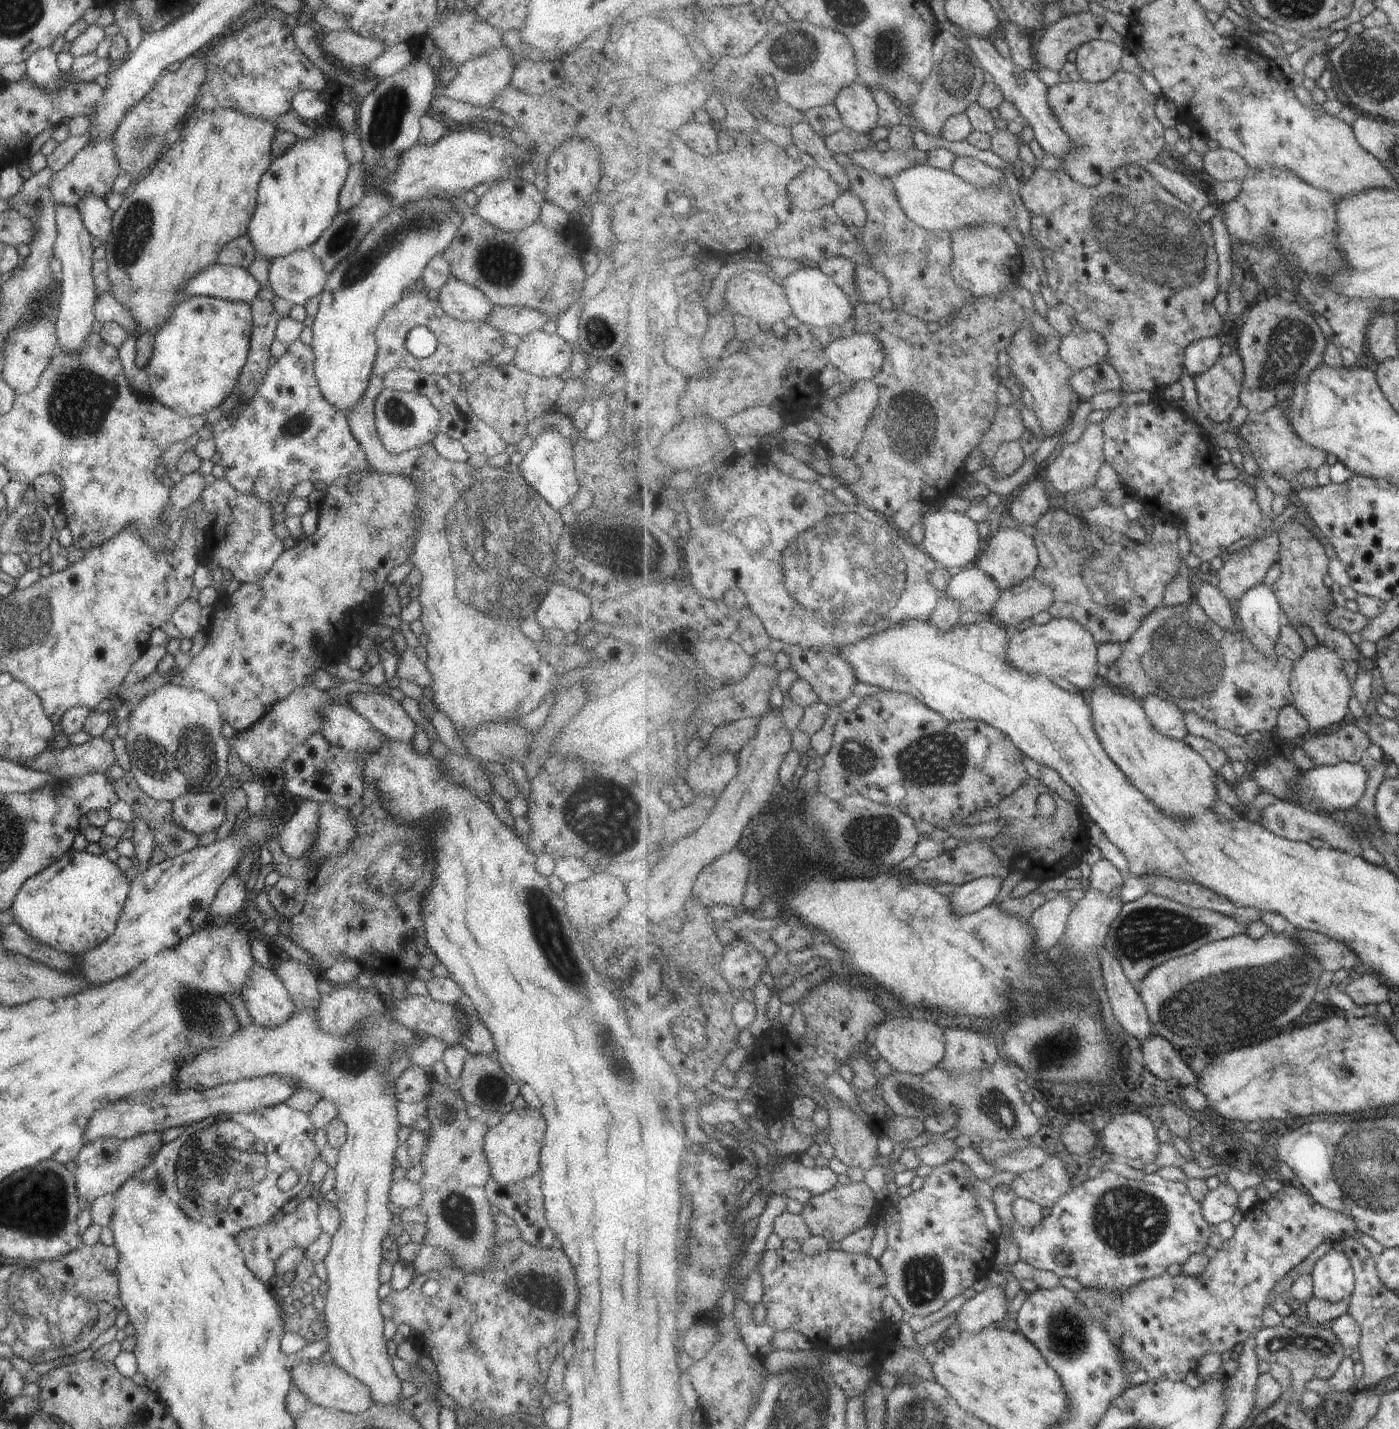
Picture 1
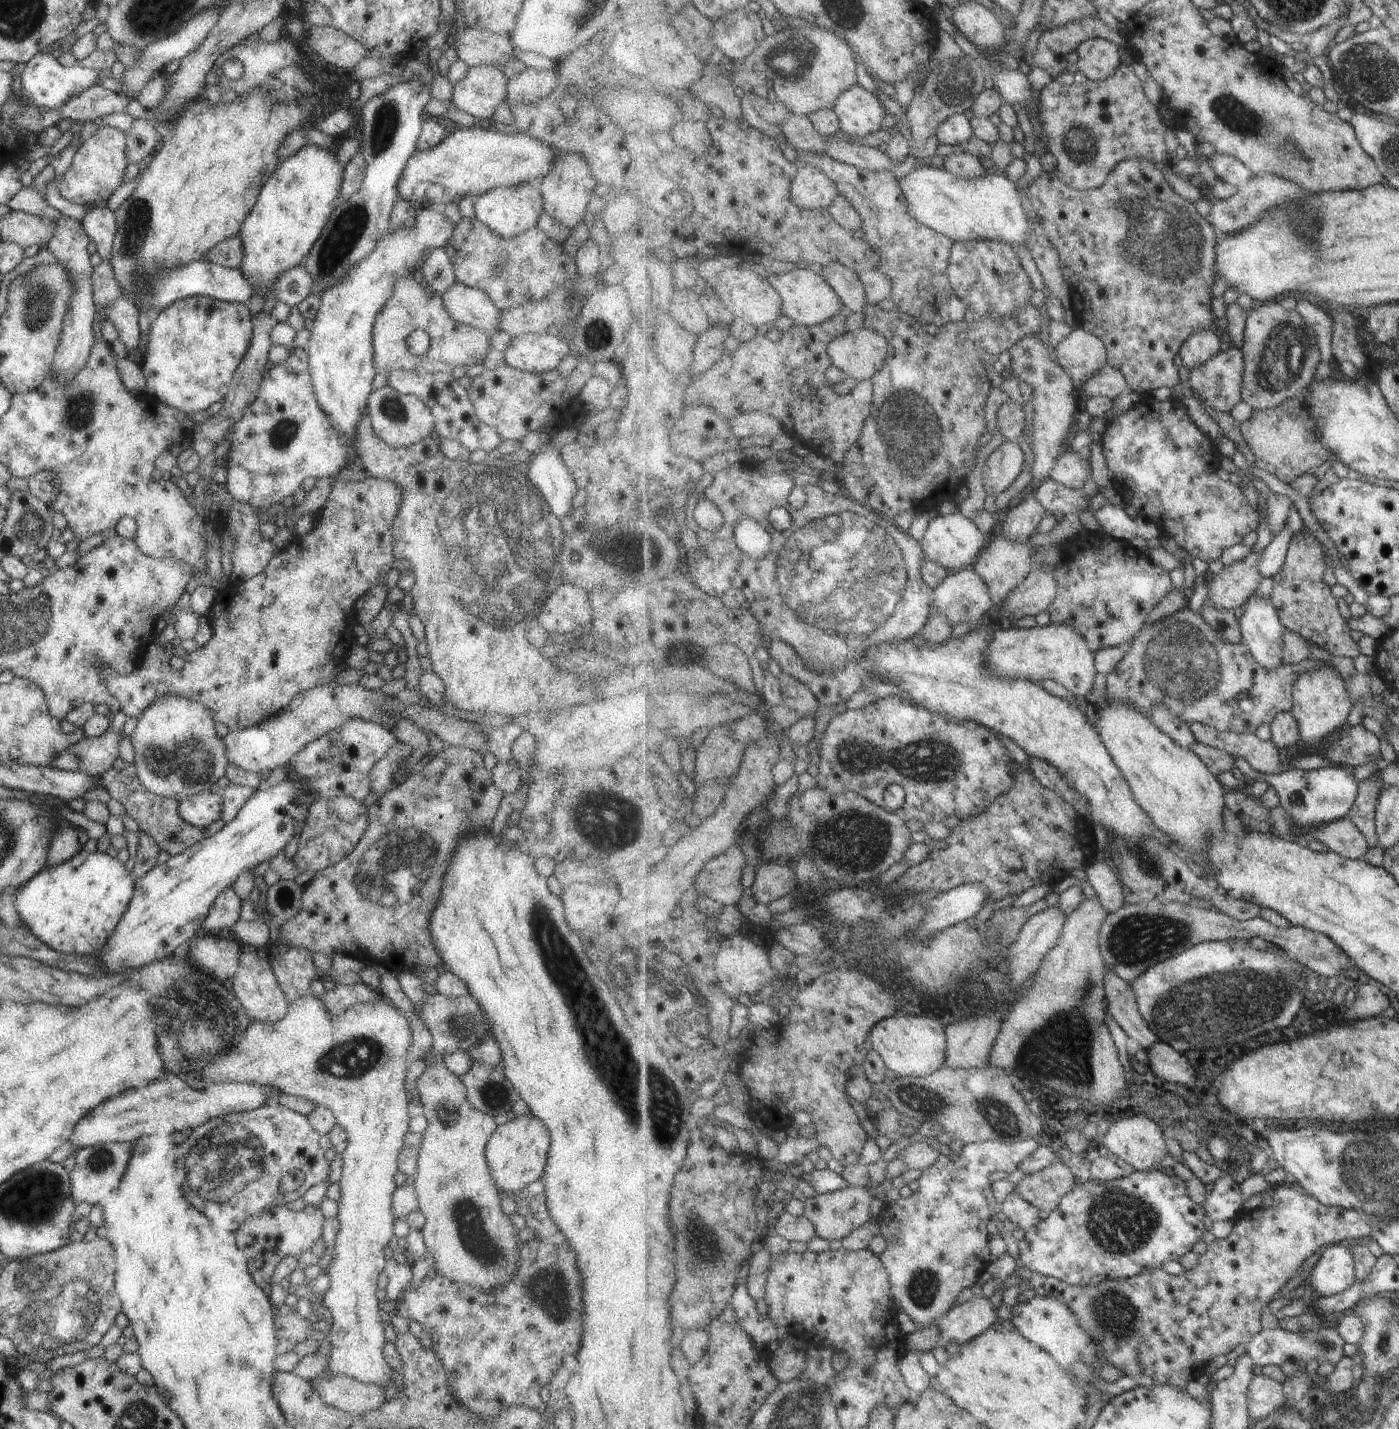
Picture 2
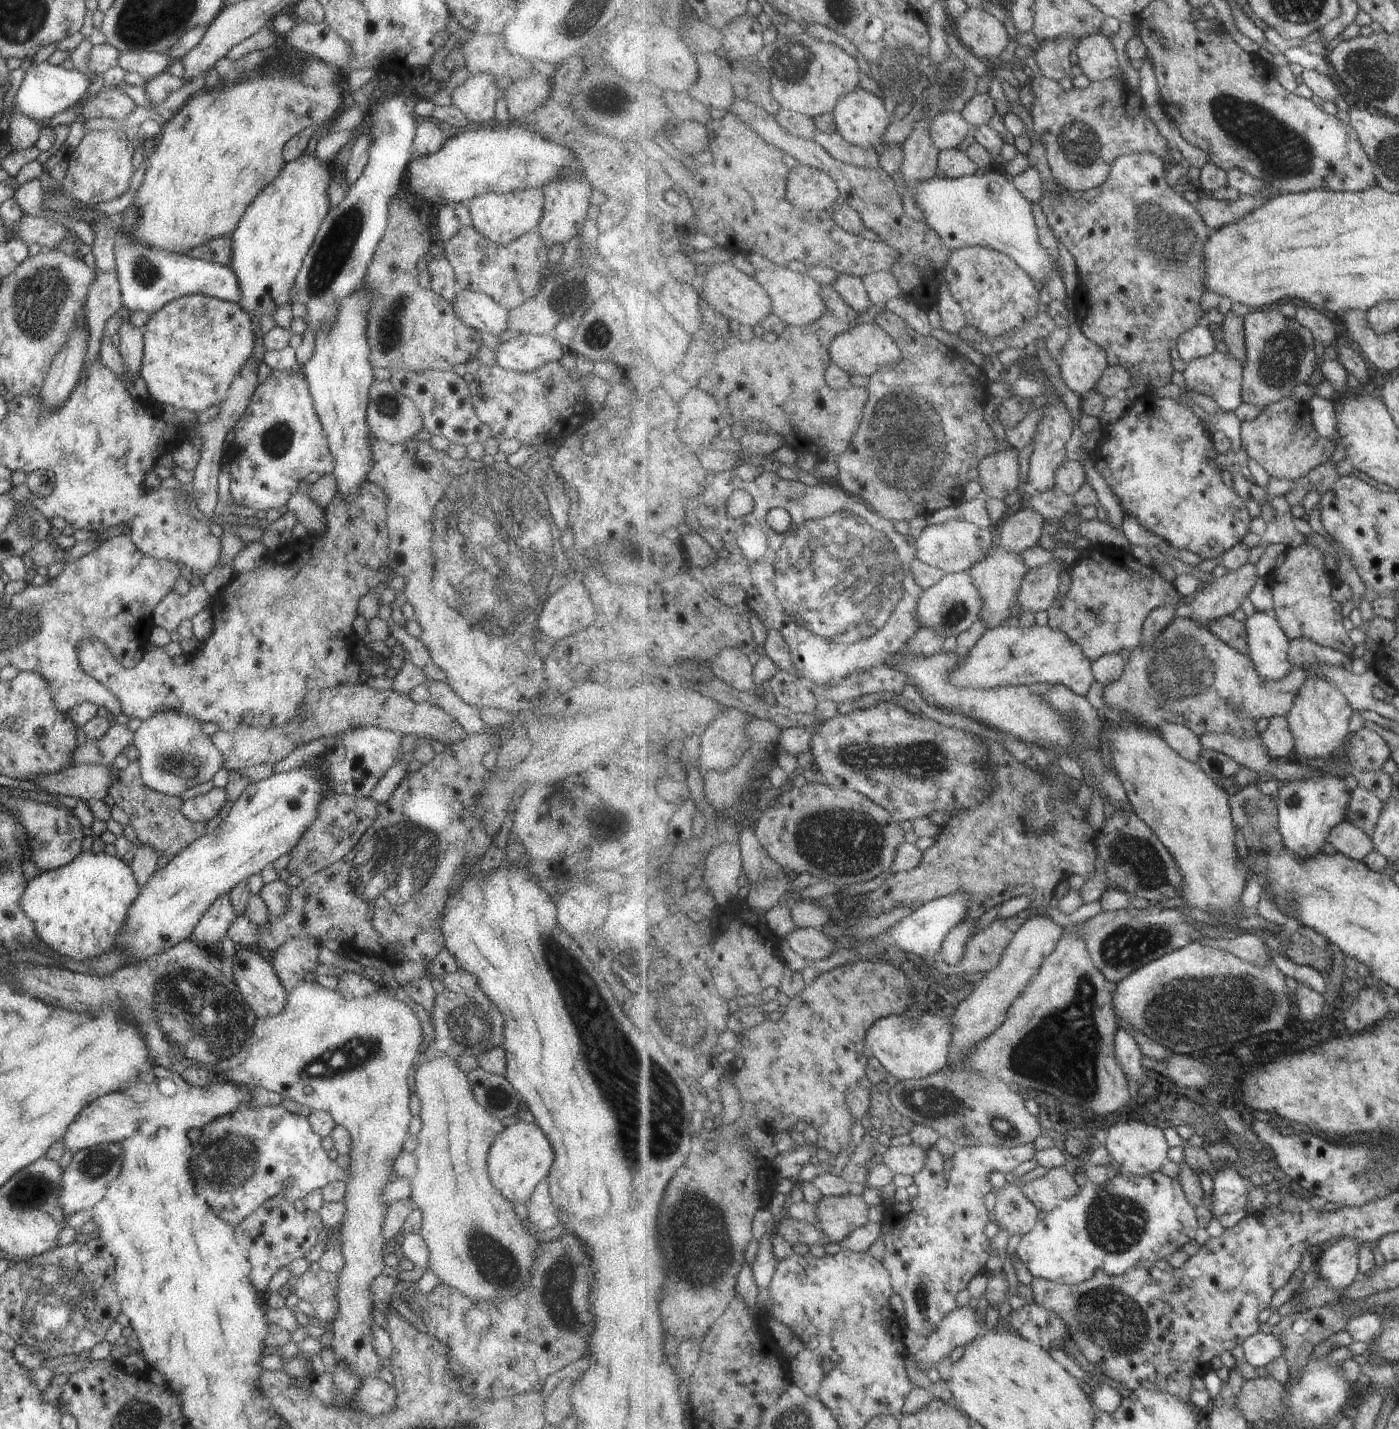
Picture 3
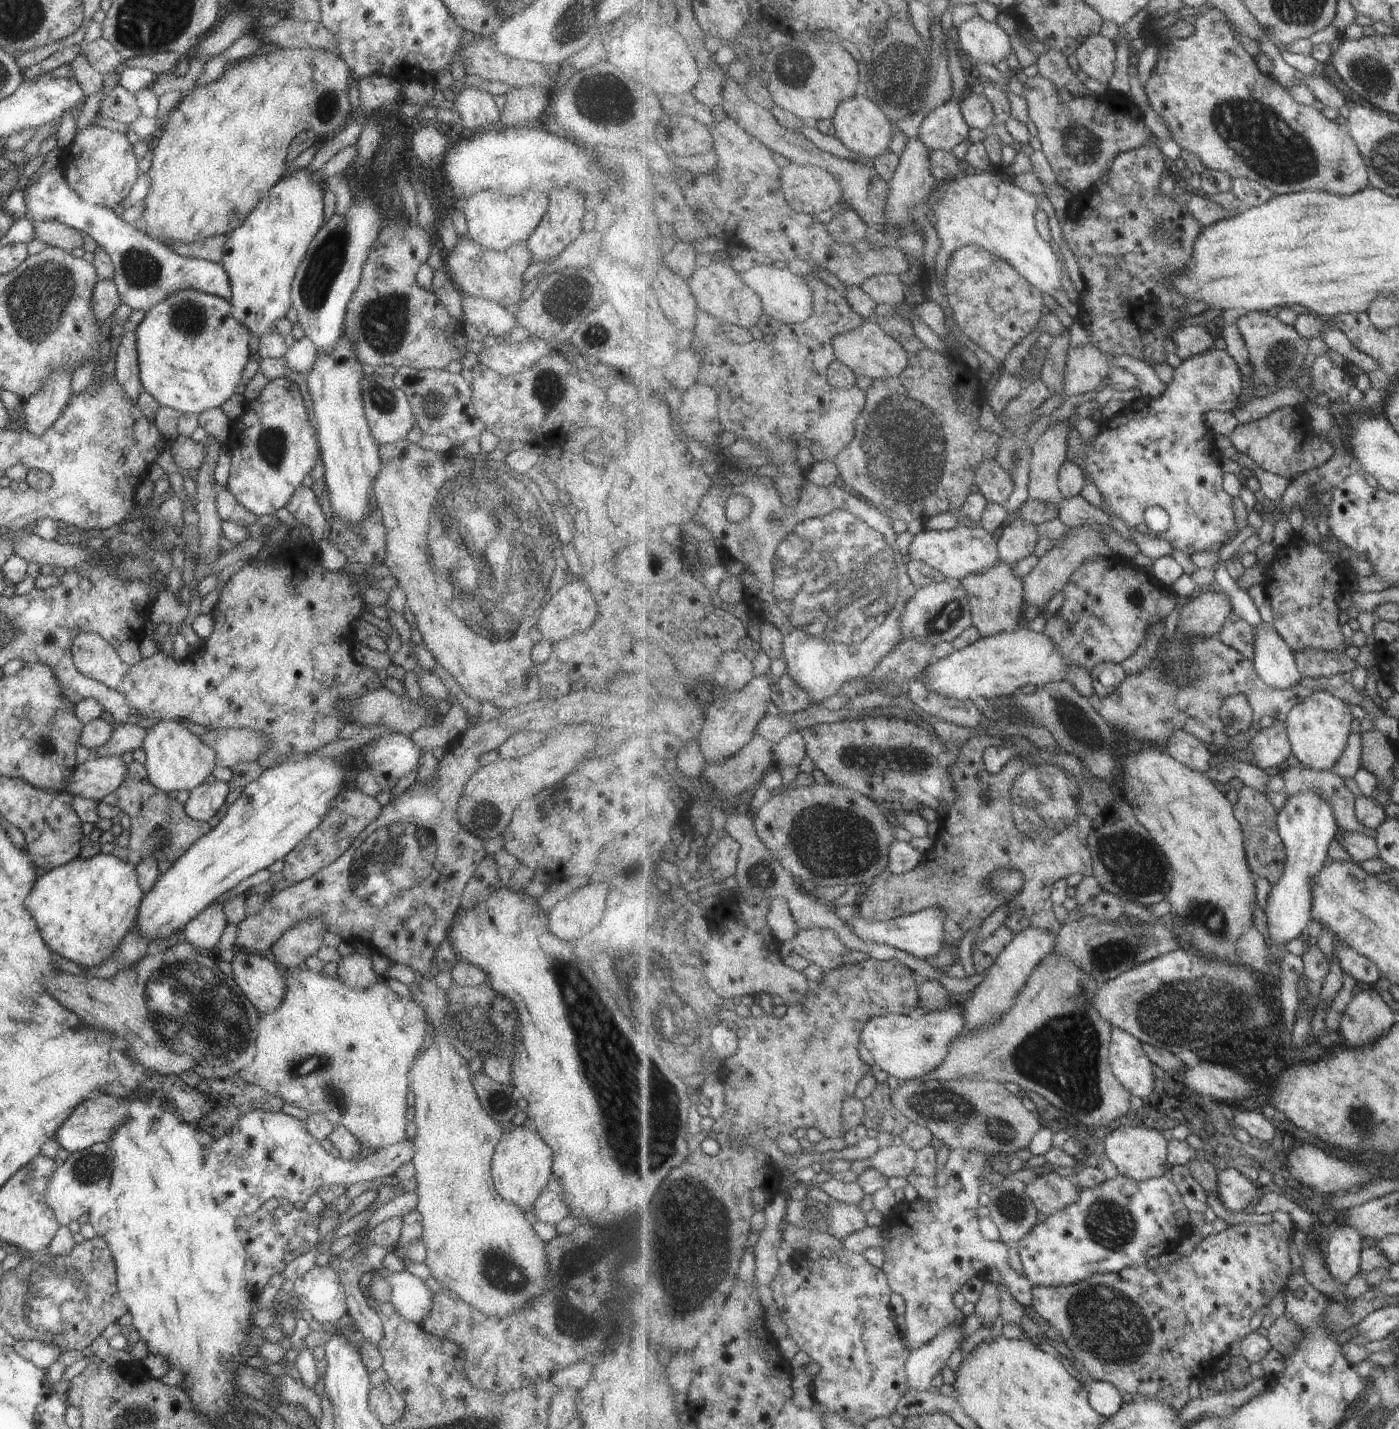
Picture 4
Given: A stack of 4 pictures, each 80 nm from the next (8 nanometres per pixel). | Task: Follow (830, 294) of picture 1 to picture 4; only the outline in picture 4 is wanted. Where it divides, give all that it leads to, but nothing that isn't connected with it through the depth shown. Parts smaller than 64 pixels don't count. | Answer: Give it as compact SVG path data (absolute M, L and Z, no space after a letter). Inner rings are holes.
M773 264L768 266L756 266L745 272L740 272L744 282L760 296L764 302L764 312L776 321L792 325L804 323L810 320L816 313L815 296L812 296L812 288L808 284L808 276L796 276L790 268L785 265Z

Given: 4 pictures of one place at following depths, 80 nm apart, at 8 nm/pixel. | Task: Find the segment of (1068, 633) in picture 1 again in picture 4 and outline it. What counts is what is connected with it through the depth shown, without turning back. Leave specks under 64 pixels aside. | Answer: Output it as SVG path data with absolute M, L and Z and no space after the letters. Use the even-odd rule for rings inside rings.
M1029 626L1018 632L1004 632L1000 636L981 638L979 641L955 651L939 660L934 660L926 674L926 689L939 696L957 700L958 704L966 700L976 701L980 698L994 699L1005 695L1016 695L1021 688L1032 684L1041 686L1067 679L1072 681L1083 696L1090 697L1096 693L1095 682L1087 666L1072 664L1064 658L1058 644L1046 632L1038 634Z

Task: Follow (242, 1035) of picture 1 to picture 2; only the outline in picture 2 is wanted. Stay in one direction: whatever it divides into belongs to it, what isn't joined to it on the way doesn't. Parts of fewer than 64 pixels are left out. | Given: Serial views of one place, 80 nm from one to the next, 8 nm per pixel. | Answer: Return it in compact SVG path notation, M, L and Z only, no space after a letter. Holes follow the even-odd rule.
M318 990L317 993L302 994L302 996L296 996L296 1000L292 1000L288 1006L288 1013L282 1020L277 1022L259 1022L252 1021L250 1026L246 1028L244 1034L244 1042L240 1042L240 1046L236 1046L236 1050L226 1056L224 1060L216 1060L212 1064L203 1063L197 1066L200 1069L200 1074L204 1076L202 1080L206 1082L206 1085L232 1083L232 1082L248 1082L252 1084L260 1084L260 1086L266 1086L266 1088L272 1088L272 1090L278 1090L278 1093L286 1095L295 1095L304 1097L317 1106L324 1106L324 1108L330 1108L336 1118L337 1124L344 1128L347 1134L348 1144L347 1148L342 1153L342 1178L340 1178L339 1184L341 1189L340 1200L338 1201L338 1221L340 1229L338 1236L336 1236L336 1246L334 1246L334 1260L330 1264L327 1272L330 1276L330 1288L328 1292L324 1294L322 1301L326 1307L327 1318L330 1321L331 1329L326 1336L328 1341L332 1342L332 1348L330 1348L329 1364L325 1370L322 1371L322 1376L336 1376L340 1374L342 1376L348 1376L356 1381L368 1382L373 1384L380 1384L382 1388L387 1388L388 1382L392 1379L391 1369L388 1367L386 1360L384 1360L382 1348L384 1348L384 1342L386 1342L386 1336L384 1335L384 1328L382 1328L382 1318L379 1312L379 1301L377 1298L378 1280L380 1273L383 1272L384 1267L388 1263L386 1260L386 1254L384 1254L384 1248L389 1244L390 1239L393 1236L393 1225L395 1222L394 1214L392 1214L391 1200L394 1190L397 1188L394 1183L394 1175L397 1174L397 1158L398 1154L405 1148L404 1138L409 1130L410 1116L408 1116L408 1094L405 1088L407 1067L407 1053L413 1042L413 1031L410 1028L410 1024L404 1016L404 1012L400 1011L394 1006L390 1000L381 998L377 1002L362 1002L359 1004L352 1004L348 1006L344 1012L340 1012L338 1016L334 1016L328 1006L326 1006L326 1000L322 998L323 992Z

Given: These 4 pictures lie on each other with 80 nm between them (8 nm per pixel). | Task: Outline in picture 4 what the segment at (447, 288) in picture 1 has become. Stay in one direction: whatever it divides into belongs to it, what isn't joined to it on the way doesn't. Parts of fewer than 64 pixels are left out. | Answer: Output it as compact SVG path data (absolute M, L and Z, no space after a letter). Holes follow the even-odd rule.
M461 294L464 322L474 325L481 334L508 336L513 328L517 328L515 316L511 313L510 308L494 300Z

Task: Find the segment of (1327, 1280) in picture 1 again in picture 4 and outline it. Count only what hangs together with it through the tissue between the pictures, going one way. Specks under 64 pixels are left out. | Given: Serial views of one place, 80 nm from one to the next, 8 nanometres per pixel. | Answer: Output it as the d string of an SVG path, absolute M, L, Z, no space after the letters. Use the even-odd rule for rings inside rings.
M1338 1224L1330 1235L1327 1267L1340 1283L1349 1285L1362 1271L1363 1250L1369 1243L1352 1224Z

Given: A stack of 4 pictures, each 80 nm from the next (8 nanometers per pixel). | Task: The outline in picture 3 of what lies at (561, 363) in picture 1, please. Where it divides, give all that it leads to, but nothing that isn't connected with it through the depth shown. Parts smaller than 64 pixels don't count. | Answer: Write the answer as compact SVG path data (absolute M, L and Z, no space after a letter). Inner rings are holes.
M519 334L493 349L494 367L510 372L529 372L546 362L560 361L567 348L546 335Z

